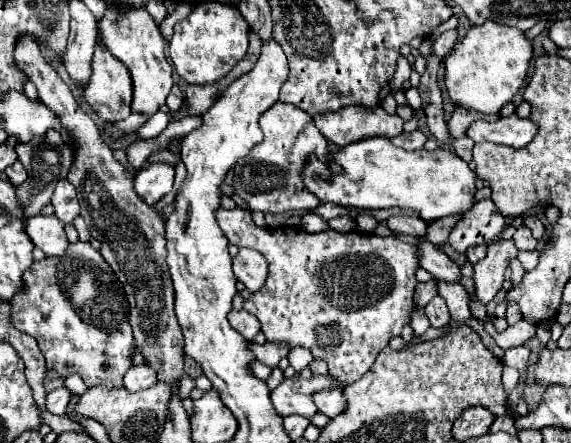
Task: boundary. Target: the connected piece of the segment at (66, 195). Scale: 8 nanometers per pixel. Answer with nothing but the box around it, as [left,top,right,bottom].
[51,180,79,224]

